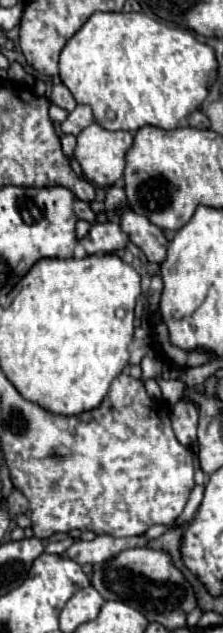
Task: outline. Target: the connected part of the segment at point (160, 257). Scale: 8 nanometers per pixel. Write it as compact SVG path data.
M128 211L128 213L120 215L120 227L128 233L130 241L138 249L142 249L142 253L146 255L148 261L154 261L154 263L164 261L168 241L166 241L160 227L152 225L146 217L142 217L134 211Z

